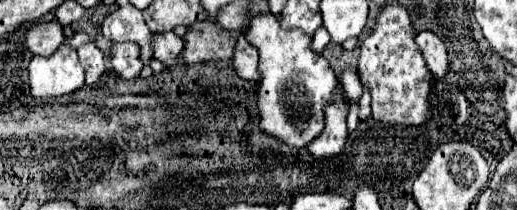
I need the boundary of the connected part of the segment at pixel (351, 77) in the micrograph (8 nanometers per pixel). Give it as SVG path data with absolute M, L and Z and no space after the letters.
M347 68L347 70L341 74L341 84L343 84L343 92L347 92L347 100L349 100L349 102L359 100L361 92L363 92L363 86L361 86L361 82L359 82L359 76L357 76L351 68Z

